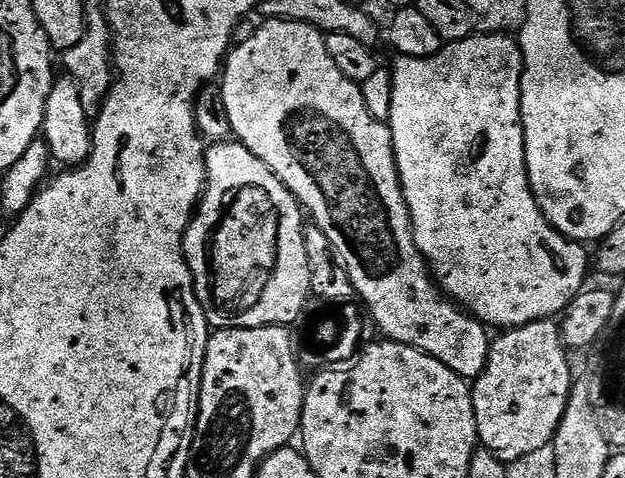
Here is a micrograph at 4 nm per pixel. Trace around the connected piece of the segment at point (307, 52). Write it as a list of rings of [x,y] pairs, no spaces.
[[[267,19],[260,24],[262,25],[242,45],[239,43],[227,55],[224,61],[224,71],[220,76],[220,95],[223,98],[224,108],[227,110],[231,130],[237,143],[242,144],[248,150],[252,150],[252,154],[256,154],[256,158],[260,158],[260,162],[264,162],[264,166],[268,166],[268,170],[272,170],[272,174],[276,178],[280,178],[282,185],[298,199],[299,205],[308,213],[309,219],[317,224],[320,230],[324,230],[324,234],[328,234],[328,242],[332,242],[339,260],[346,268],[346,273],[352,282],[357,299],[359,301],[362,299],[366,303],[371,318],[378,323],[379,330],[383,332],[381,335],[385,339],[392,340],[395,344],[412,346],[416,350],[426,352],[432,358],[444,362],[444,366],[451,368],[456,375],[461,376],[467,382],[477,380],[478,375],[482,373],[488,362],[488,354],[492,343],[491,333],[486,325],[479,323],[475,317],[470,315],[469,311],[463,310],[453,299],[443,295],[426,267],[426,260],[423,258],[422,252],[414,244],[414,231],[410,225],[410,211],[400,186],[389,123],[372,118],[368,114],[368,108],[364,106],[364,94],[361,87],[353,84],[344,74],[340,74],[336,62],[332,62],[332,54],[328,54],[326,36],[320,29],[313,28],[306,21]]]

